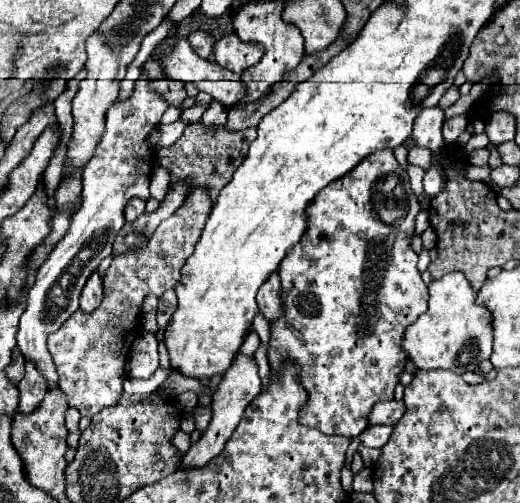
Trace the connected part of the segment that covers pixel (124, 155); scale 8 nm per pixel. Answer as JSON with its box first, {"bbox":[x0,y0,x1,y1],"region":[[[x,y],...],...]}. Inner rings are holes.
{"bbox":[16,71,168,387],"region":[[[142,71],[140,79],[142,81],[134,83],[134,91],[128,99],[114,101],[106,111],[106,129],[100,137],[100,143],[96,145],[94,157],[84,165],[82,207],[72,217],[64,239],[56,243],[52,255],[48,255],[48,259],[42,263],[36,281],[26,295],[26,309],[20,317],[22,325],[18,325],[16,341],[20,351],[44,373],[50,387],[58,383],[58,375],[46,349],[48,335],[78,309],[80,291],[86,279],[92,271],[96,271],[100,261],[112,253],[116,233],[124,225],[124,207],[128,199],[150,197],[148,185],[156,161],[156,151],[150,147],[150,133],[160,125],[168,103],[164,103],[162,95],[156,95],[152,83],[148,83],[150,77],[146,71]]]}

